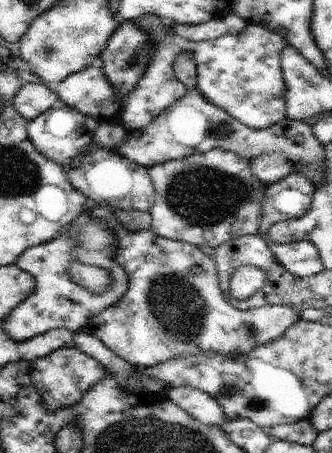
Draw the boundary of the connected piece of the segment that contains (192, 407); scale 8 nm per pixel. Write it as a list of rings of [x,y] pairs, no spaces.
[[[184,386],[169,389],[166,396],[202,424],[219,426],[224,421],[225,416],[218,400],[203,390]]]

